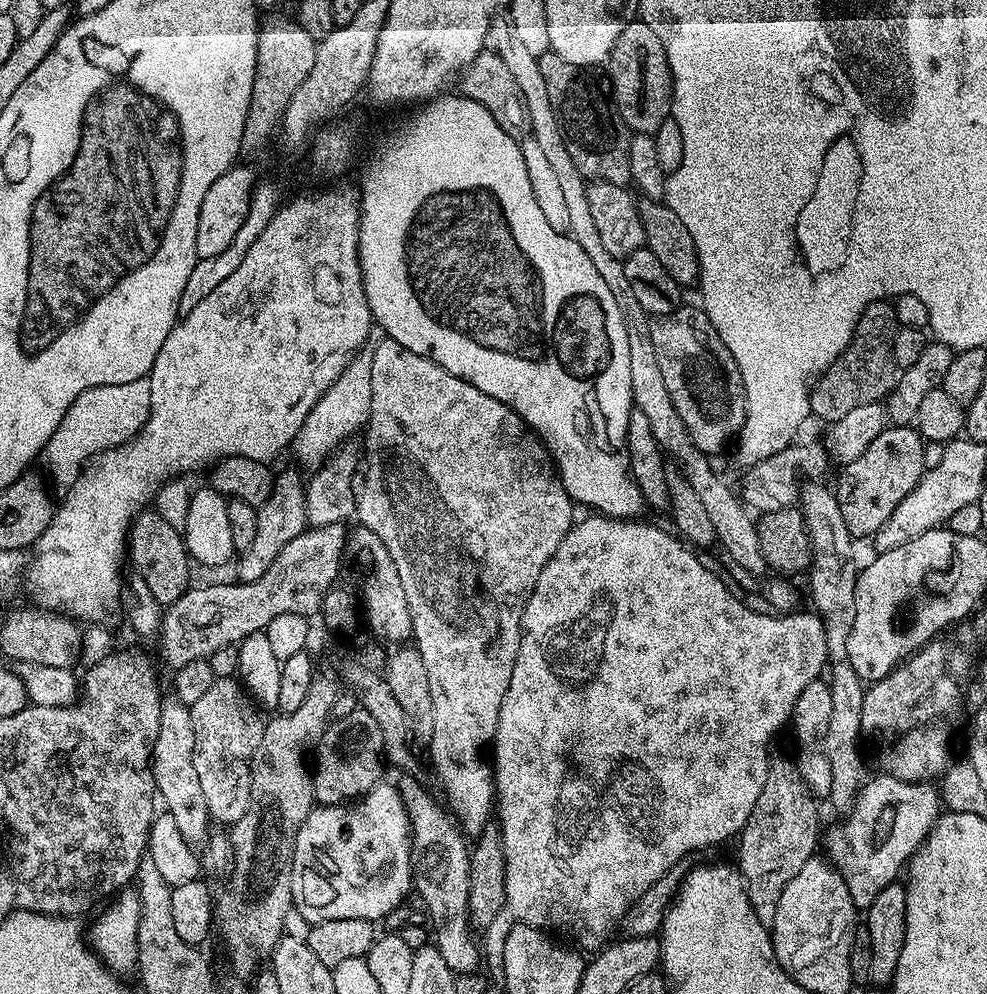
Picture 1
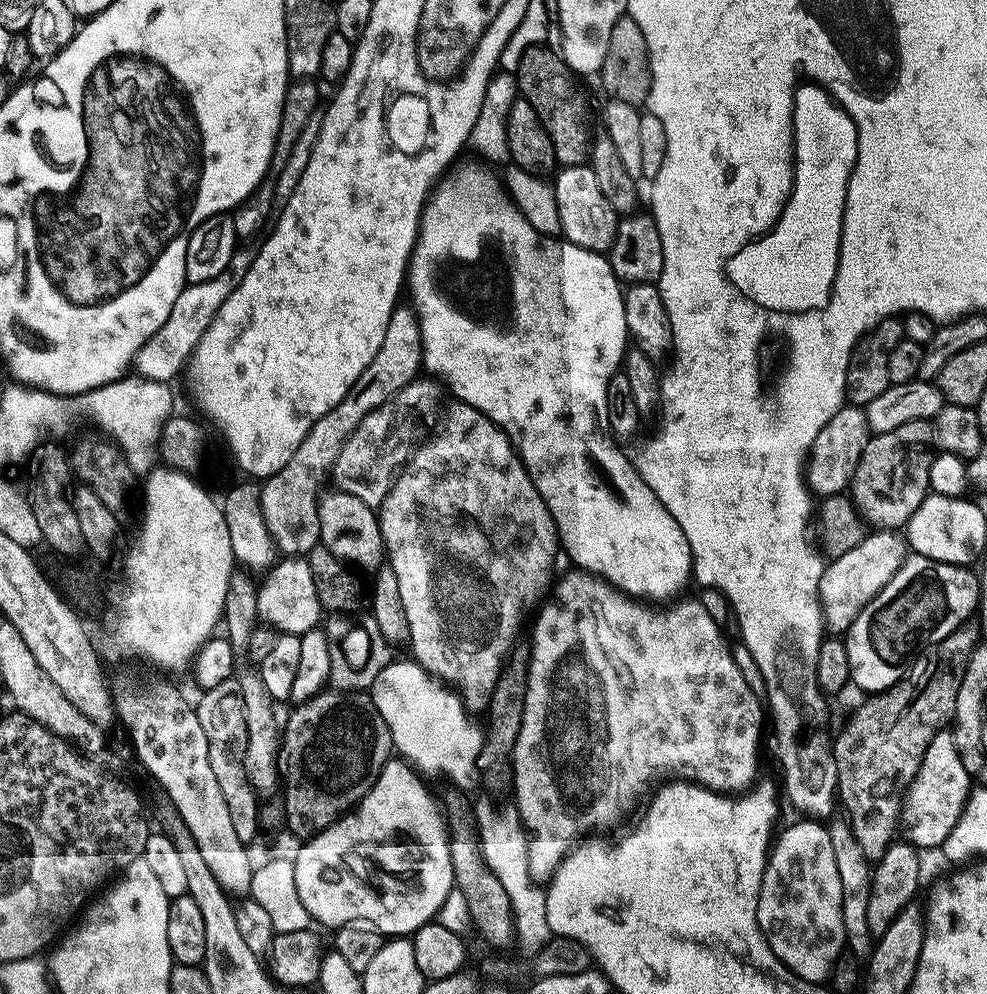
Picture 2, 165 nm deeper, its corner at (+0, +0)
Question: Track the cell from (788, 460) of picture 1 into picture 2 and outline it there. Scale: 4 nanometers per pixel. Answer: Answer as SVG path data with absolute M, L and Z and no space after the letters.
M860 406L840 408L838 414L818 430L818 438L814 438L806 461L806 483L817 497L839 496L851 485L854 470L858 470L858 458L862 458L862 450L866 450L869 435L868 419Z

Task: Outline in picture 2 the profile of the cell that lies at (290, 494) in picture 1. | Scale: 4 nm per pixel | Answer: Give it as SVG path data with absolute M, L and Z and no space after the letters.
M397 307L386 326L386 338L382 338L382 346L378 346L378 354L374 354L370 366L366 366L366 370L362 370L362 374L358 374L358 382L354 382L354 386L350 386L346 398L338 406L334 406L334 410L322 414L322 418L318 418L318 422L314 422L314 426L310 426L306 438L302 438L298 450L294 450L290 462L286 462L286 466L282 470L278 470L278 474L263 481L261 487L262 518L265 519L266 529L268 529L275 547L285 557L303 557L309 550L320 544L318 501L322 495L322 489L325 487L325 485L323 486L324 480L326 484L326 477L331 473L346 438L350 438L350 434L356 429L358 422L362 422L362 418L366 414L370 414L378 406L382 406L417 379L421 368L420 323L411 307Z

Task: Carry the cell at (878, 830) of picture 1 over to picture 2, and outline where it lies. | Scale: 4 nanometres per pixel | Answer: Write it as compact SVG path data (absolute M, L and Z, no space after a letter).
M951 731L939 732L934 742L926 746L922 766L918 766L918 774L904 793L904 803L900 805L898 821L902 834L904 830L903 839L917 850L939 849L958 822L969 791L970 777L966 766L962 766L962 758L958 754L958 746Z

